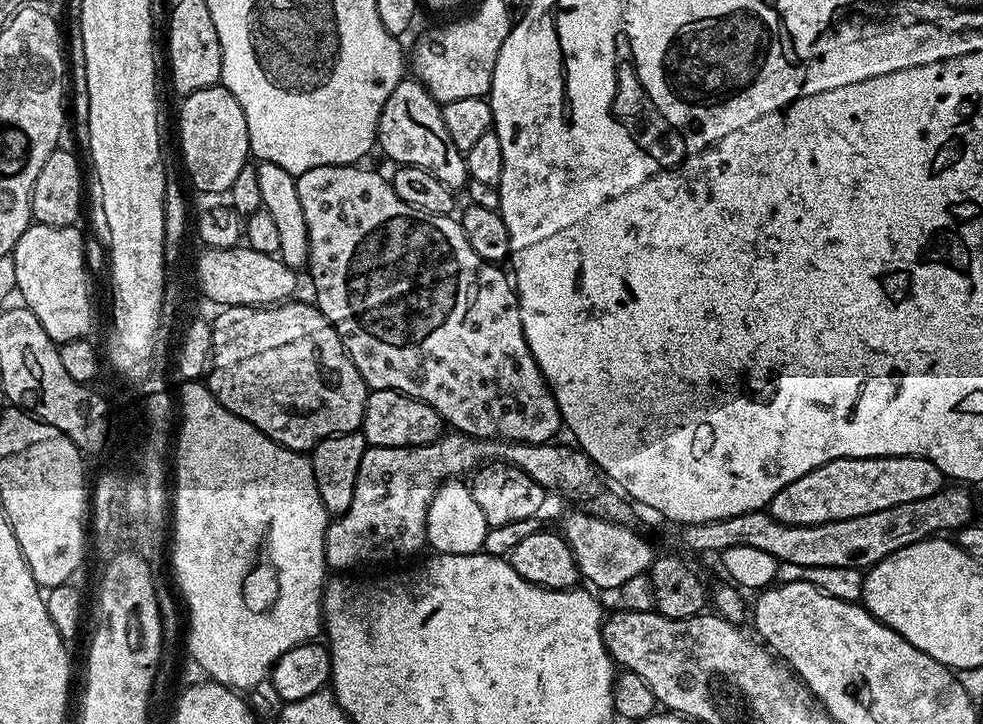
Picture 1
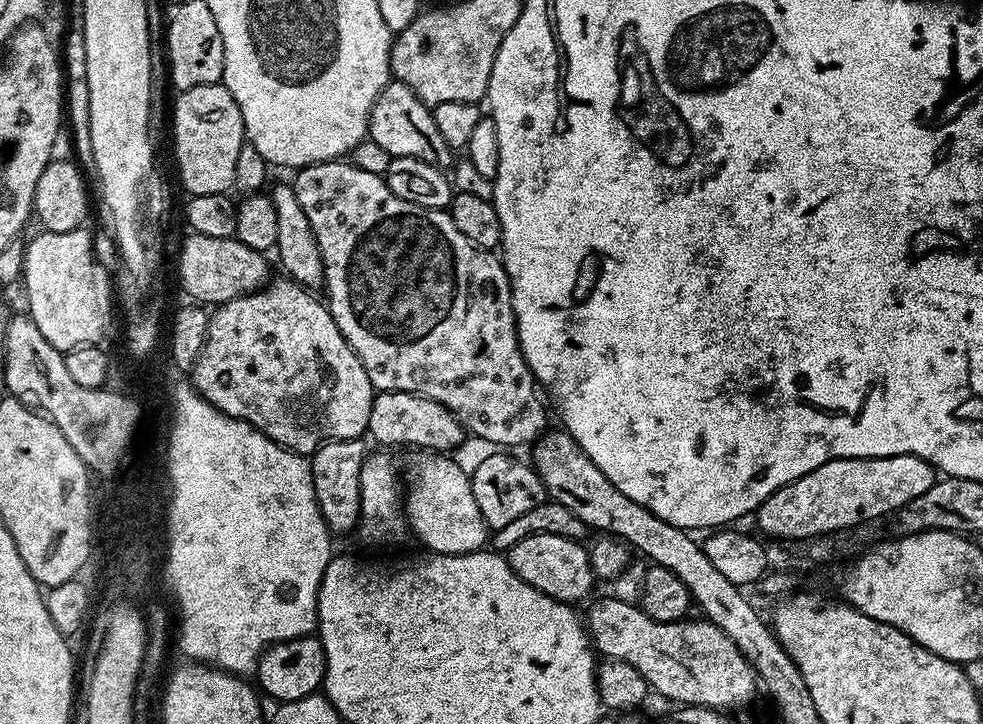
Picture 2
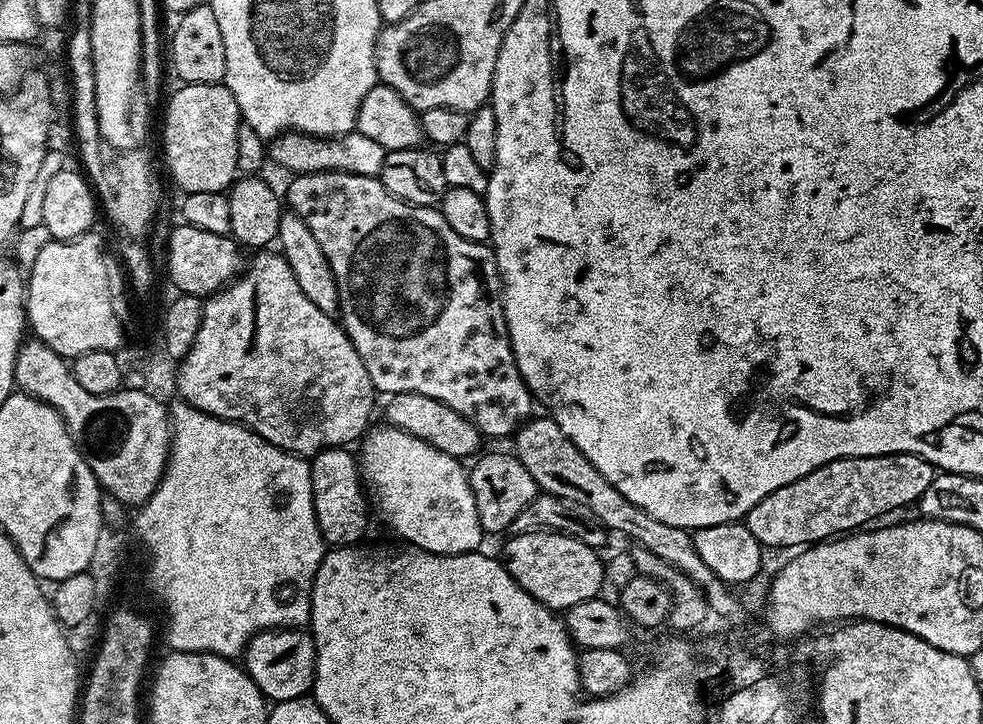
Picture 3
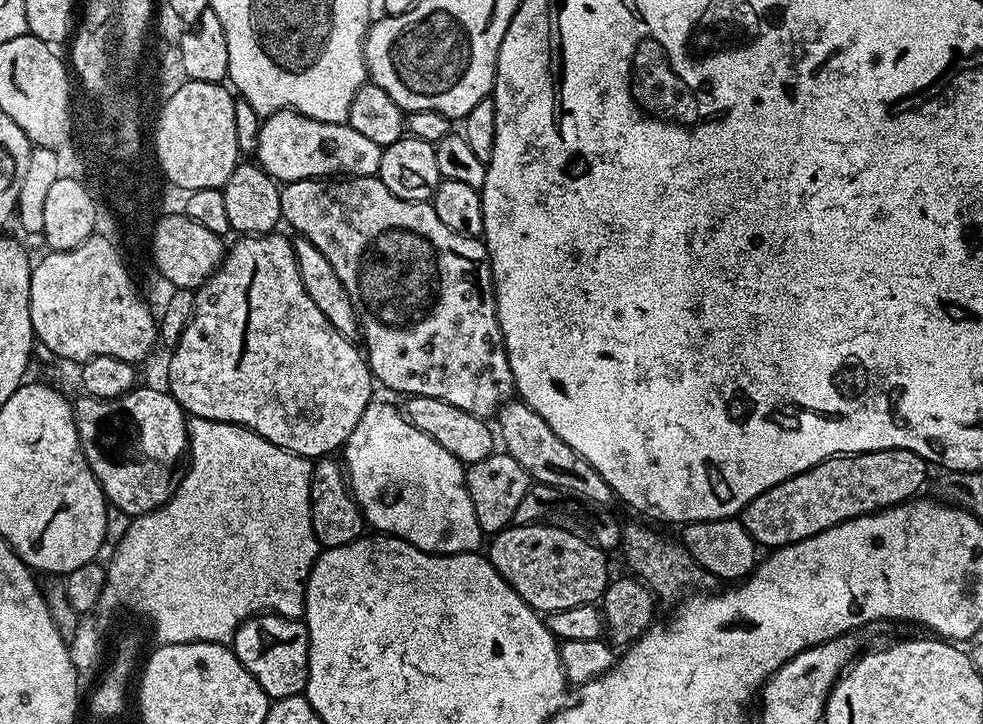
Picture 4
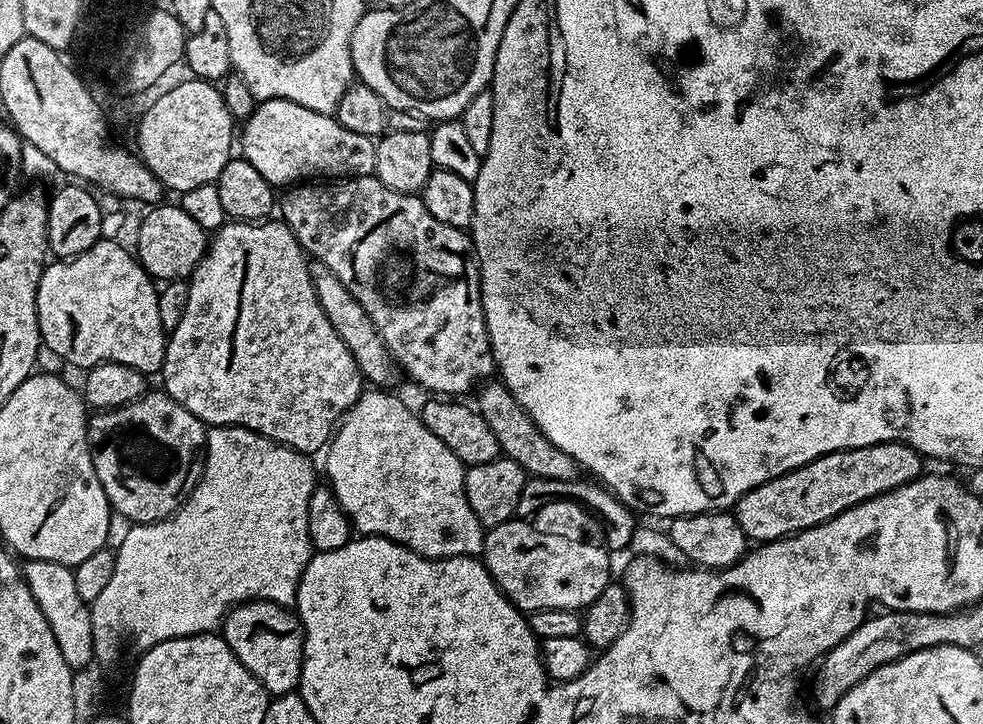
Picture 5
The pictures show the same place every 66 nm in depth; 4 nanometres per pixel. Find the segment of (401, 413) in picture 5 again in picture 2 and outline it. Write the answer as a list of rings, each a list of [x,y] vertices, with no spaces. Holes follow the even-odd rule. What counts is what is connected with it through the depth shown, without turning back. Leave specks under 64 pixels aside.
[[[432,454],[427,458],[428,464],[417,466],[416,488],[407,489],[404,501],[411,535],[417,536],[429,552],[461,556],[481,551],[489,539],[490,529],[478,510],[478,502],[474,502],[469,473],[463,472],[447,455]]]

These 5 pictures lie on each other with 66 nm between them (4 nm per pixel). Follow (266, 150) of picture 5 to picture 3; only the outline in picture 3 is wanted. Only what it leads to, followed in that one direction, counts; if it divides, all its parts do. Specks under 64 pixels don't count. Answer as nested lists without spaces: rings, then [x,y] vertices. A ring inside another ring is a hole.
[[[351,131],[344,136],[317,138],[305,132],[281,132],[270,144],[271,163],[281,164],[288,174],[302,172],[349,172],[359,176],[379,177],[385,150],[366,134]]]

